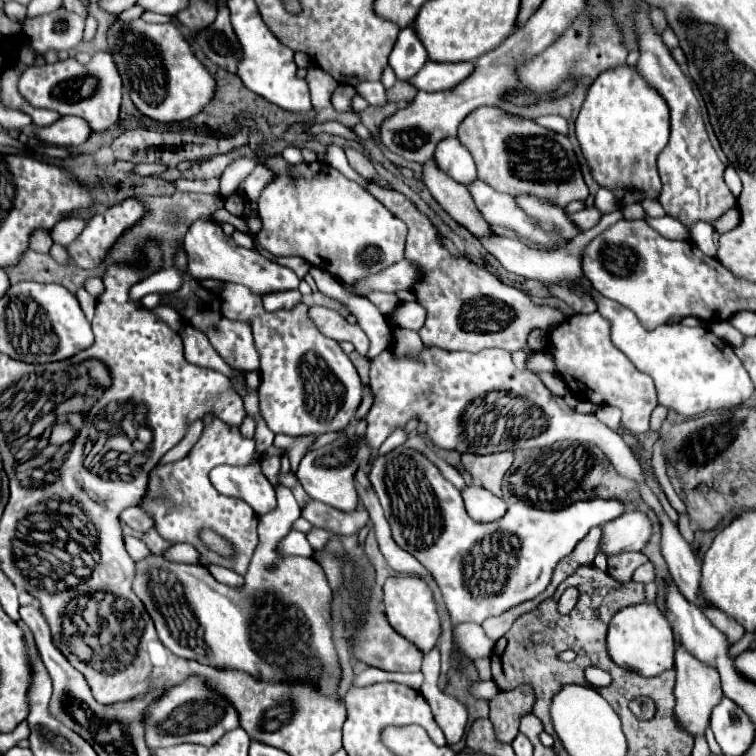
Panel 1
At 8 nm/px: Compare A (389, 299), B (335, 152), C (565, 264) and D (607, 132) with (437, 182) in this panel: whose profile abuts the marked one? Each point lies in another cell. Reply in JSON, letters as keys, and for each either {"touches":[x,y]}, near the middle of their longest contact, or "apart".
{"A":"apart","B":"apart","C":{"touches":[486,237]},"D":"apart"}

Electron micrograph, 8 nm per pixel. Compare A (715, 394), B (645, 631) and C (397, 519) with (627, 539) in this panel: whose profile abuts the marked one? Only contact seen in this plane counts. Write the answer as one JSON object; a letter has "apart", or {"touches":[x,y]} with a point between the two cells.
{"A":"apart","B":"apart","C":{"touches":[613,519]}}

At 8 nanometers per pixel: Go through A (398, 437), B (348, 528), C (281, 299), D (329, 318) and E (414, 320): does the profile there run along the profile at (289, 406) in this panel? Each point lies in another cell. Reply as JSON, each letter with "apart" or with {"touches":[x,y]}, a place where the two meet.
{"A":"apart","B":"apart","C":{"touches":[277,309]},"D":{"touches":[317,327]},"E":"apart"}

